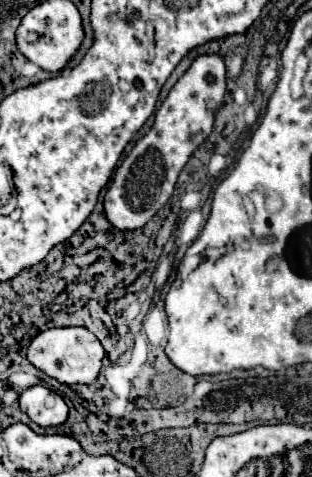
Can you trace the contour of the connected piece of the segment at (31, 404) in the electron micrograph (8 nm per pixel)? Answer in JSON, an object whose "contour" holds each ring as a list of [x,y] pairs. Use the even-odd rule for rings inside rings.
{"contour":[[[31,386],[19,396],[21,410],[39,426],[59,426],[67,420],[67,404],[63,398],[43,386]]]}

